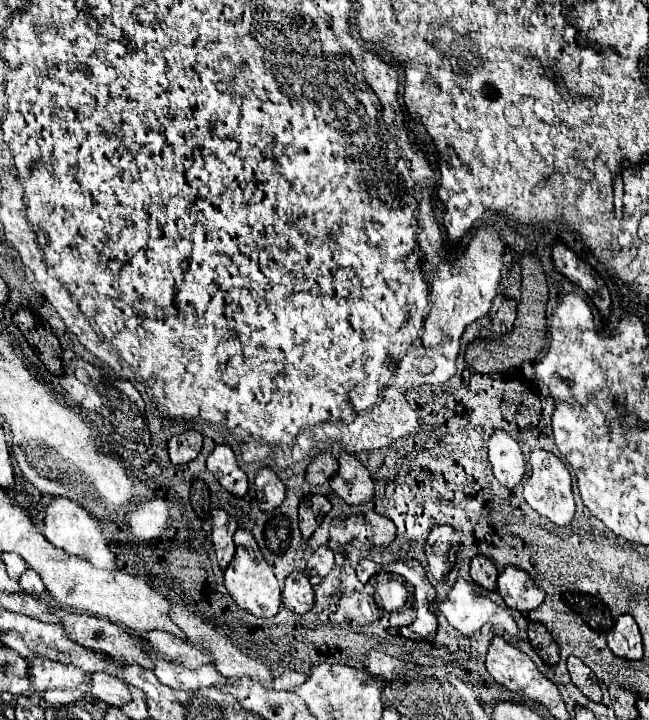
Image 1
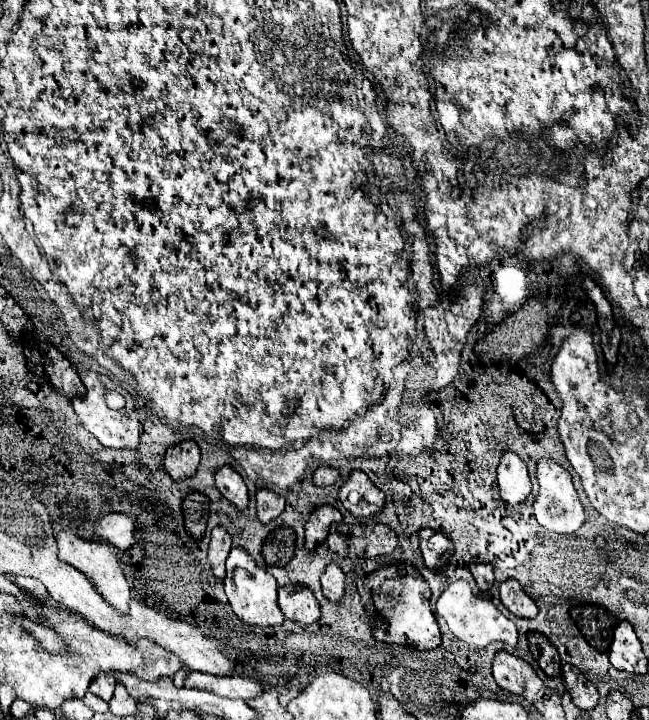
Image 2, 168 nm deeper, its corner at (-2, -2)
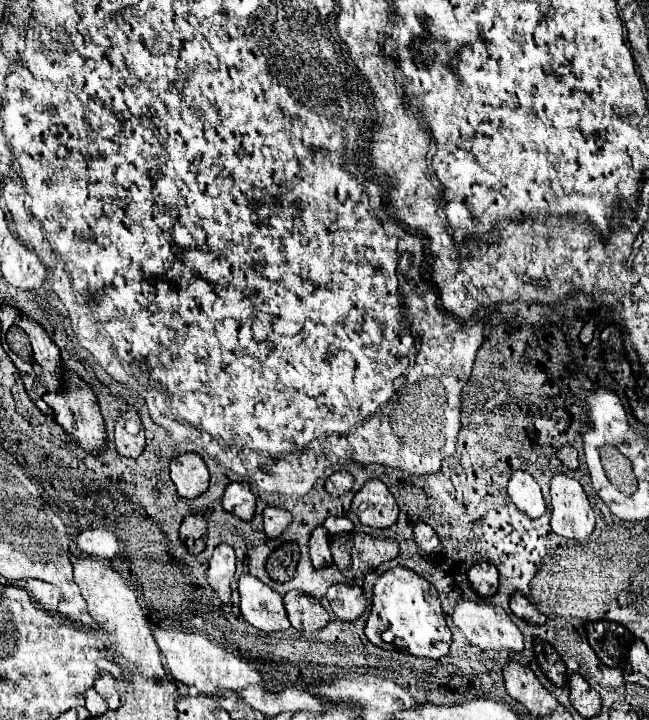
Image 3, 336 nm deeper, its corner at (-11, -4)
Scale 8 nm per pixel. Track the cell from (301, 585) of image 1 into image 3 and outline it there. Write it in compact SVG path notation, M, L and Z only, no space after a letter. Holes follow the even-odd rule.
M288 591L284 595L284 607L294 629L312 633L328 623L328 611L320 605L320 601L302 595L300 591Z

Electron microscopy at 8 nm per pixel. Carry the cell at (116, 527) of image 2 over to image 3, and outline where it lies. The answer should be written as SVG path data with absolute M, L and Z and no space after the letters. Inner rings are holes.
M98 527L80 531L76 537L76 545L84 555L92 559L114 559L116 555L124 553L124 547L118 535L114 535L108 529L98 529Z

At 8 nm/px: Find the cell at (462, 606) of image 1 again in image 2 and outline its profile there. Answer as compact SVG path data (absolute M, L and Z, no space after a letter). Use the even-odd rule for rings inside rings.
M455 581L453 585L449 585L437 599L435 603L435 609L437 609L437 615L443 617L451 629L451 633L469 643L469 645L475 645L475 647L485 647L493 641L503 641L511 647L517 645L517 639L519 639L519 633L517 633L517 627L515 623L505 617L501 611L497 611L496 606L492 601L487 599L479 599L473 595L471 587L467 581Z

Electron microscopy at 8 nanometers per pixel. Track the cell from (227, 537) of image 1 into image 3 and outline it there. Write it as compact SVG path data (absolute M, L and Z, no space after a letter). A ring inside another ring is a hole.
M222 543L214 549L214 555L208 561L208 583L224 605L230 603L230 595L232 595L230 583L234 579L234 573L236 573L234 549Z

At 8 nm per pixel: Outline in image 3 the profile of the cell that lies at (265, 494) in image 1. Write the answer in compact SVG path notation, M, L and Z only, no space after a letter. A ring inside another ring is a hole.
M266 507L264 509L264 533L270 539L280 537L286 531L290 521L292 521L292 515L286 509L280 509L280 507Z

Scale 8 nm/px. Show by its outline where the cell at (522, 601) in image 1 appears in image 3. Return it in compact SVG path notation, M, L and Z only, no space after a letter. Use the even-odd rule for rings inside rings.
M514 593L510 597L510 609L512 609L512 613L516 617L520 617L520 619L532 623L532 625L544 625L548 621L546 615L542 615L540 611L536 611L536 607L524 595L520 595L520 593Z

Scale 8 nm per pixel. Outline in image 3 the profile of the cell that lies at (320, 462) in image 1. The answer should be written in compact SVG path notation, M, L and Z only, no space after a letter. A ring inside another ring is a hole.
M336 471L332 473L326 483L324 483L324 489L332 495L332 497L340 497L344 493L348 493L352 489L352 483L354 483L354 477L348 473L348 471Z

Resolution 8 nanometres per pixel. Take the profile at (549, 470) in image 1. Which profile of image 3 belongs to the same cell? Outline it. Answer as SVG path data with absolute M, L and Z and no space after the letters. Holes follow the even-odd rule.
M562 473L552 477L552 531L568 539L584 539L594 531L594 511L582 485Z

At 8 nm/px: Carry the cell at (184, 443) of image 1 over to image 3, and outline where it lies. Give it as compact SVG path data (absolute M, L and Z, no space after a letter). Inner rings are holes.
M184 453L170 463L170 479L184 499L200 497L208 489L208 469L200 455Z

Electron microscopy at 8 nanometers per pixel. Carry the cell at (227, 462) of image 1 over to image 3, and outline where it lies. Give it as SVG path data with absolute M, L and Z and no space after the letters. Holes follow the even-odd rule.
M230 483L222 497L222 505L228 513L232 513L244 521L250 521L254 515L256 499L254 499L248 483Z

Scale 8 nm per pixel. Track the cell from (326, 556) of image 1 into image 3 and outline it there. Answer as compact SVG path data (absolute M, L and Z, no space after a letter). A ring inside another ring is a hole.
M332 585L328 589L328 601L330 601L330 607L332 611L342 619L342 621L354 621L358 619L366 605L368 605L368 599L366 599L366 593L364 589L360 589L358 585Z

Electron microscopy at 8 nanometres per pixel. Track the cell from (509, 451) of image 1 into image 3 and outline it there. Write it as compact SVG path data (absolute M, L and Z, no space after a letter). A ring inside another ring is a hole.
M516 471L508 483L508 495L528 517L538 519L546 513L546 503L536 479L526 471Z

